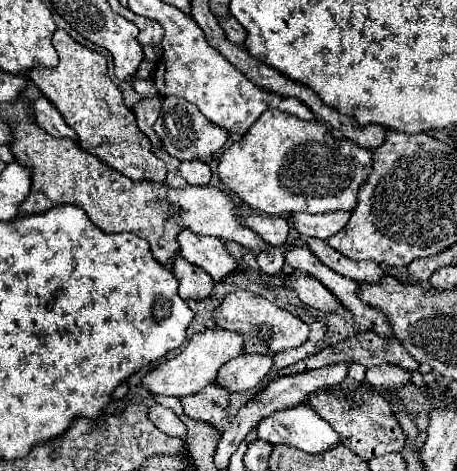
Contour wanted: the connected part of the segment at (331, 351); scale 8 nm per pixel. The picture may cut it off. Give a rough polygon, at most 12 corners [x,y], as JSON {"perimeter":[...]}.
{"perimeter":[[372,330],[328,346],[280,376],[298,374],[326,364],[358,362],[376,366],[392,362],[408,372],[418,362],[394,336]]}

